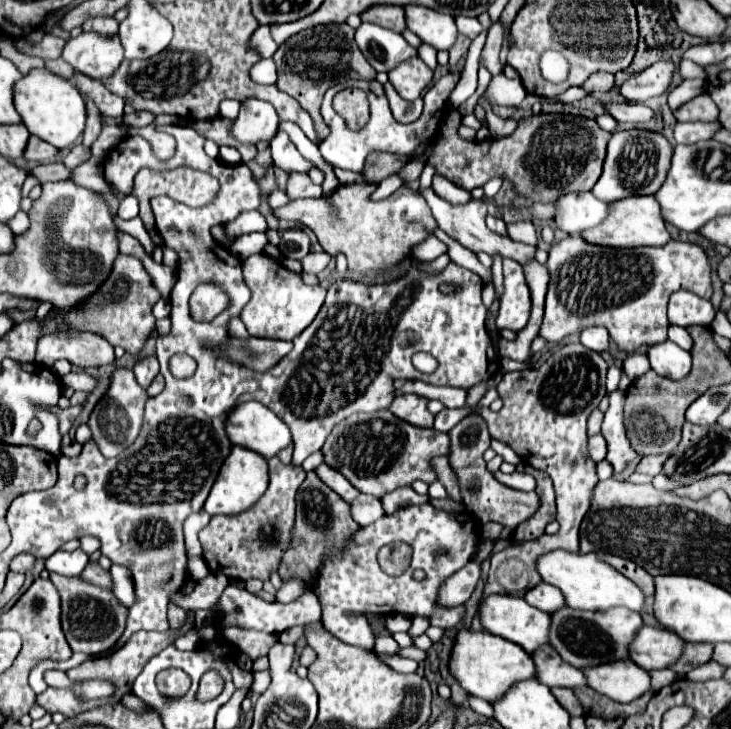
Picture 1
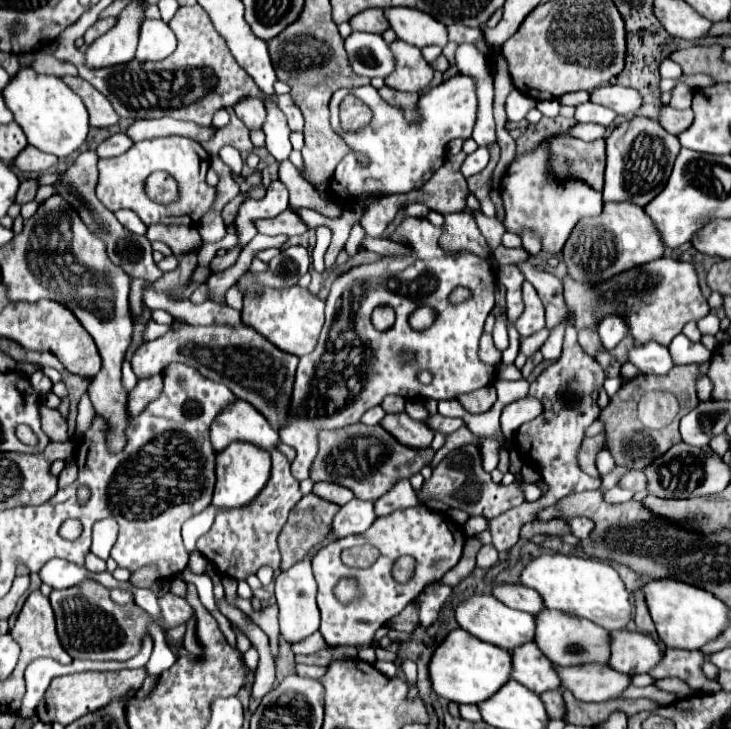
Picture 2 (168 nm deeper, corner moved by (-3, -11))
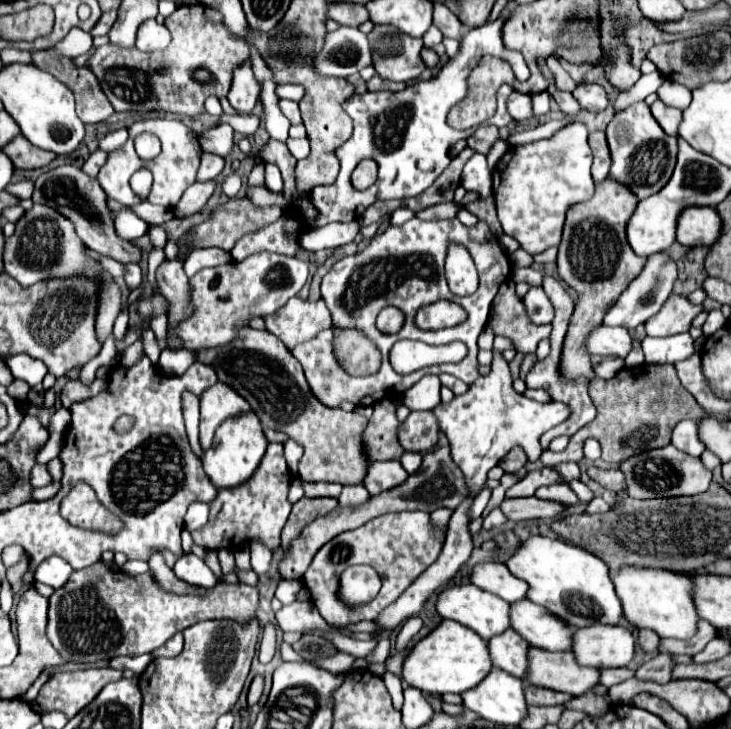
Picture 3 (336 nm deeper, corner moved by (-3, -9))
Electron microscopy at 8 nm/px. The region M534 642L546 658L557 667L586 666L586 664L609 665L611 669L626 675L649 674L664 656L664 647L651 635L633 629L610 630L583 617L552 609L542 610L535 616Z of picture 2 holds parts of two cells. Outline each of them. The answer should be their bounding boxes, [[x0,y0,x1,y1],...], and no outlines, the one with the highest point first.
[[534,609,613,667],[608,629,664,675]]

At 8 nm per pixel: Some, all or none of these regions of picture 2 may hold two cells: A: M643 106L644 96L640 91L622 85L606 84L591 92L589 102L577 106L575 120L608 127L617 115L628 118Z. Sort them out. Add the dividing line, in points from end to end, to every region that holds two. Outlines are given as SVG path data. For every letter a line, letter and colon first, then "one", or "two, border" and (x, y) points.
A: two, border (589, 102), (608, 106), (618, 114)

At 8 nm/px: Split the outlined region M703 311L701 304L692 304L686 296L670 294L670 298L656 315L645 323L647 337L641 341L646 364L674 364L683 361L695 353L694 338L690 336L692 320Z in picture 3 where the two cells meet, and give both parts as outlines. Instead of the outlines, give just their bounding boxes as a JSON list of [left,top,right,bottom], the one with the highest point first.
[[645,294,703,338],[641,332,695,364]]

